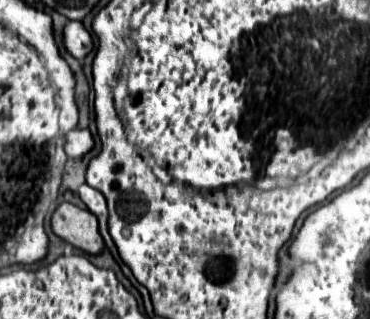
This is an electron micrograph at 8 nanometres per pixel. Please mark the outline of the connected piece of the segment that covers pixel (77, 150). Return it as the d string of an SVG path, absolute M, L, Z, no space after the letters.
M73 129L65 135L67 157L83 157L91 149L93 149L93 137L89 129Z

